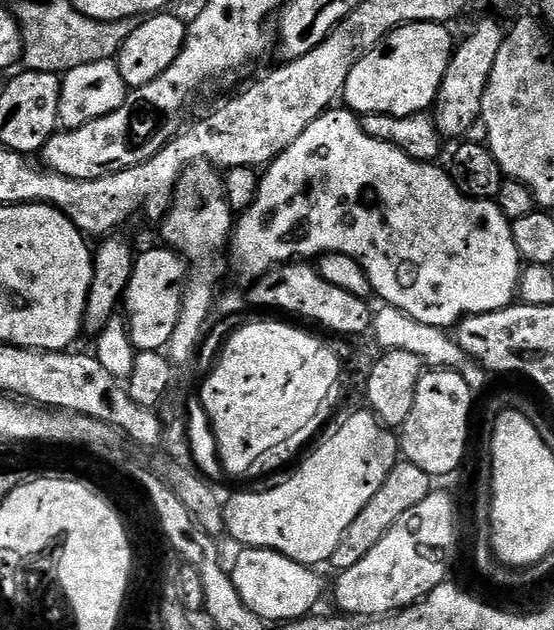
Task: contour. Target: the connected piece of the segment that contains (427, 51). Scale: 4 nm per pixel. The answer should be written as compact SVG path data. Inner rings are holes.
M413 22L392 30L351 68L343 95L344 105L358 115L390 114L402 118L426 113L453 59L455 38L449 35L449 29L439 22Z

